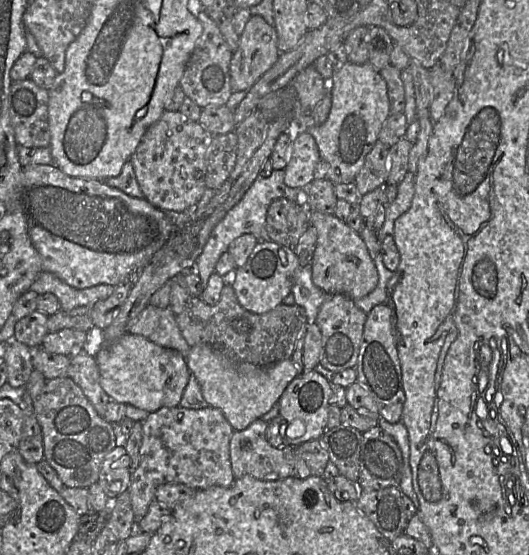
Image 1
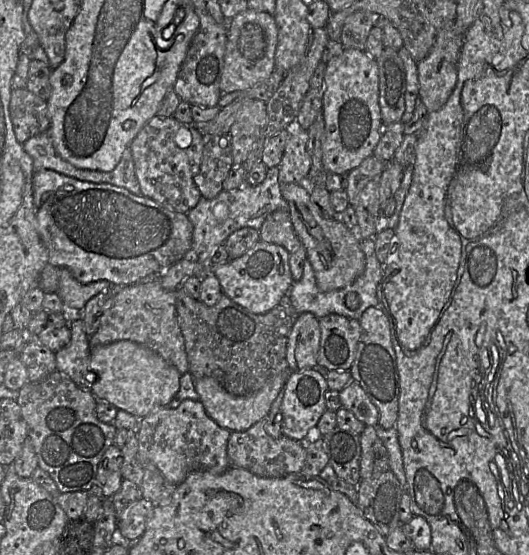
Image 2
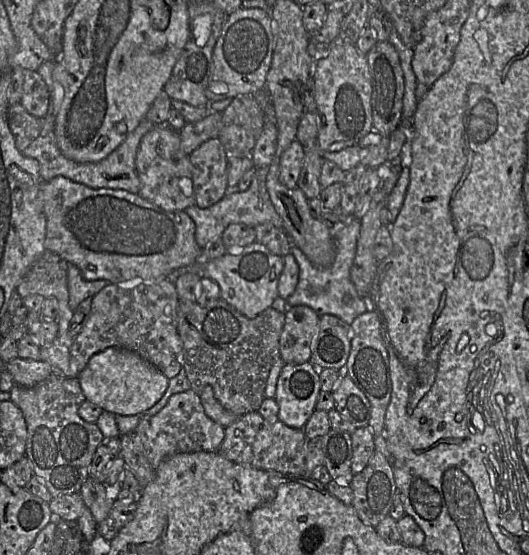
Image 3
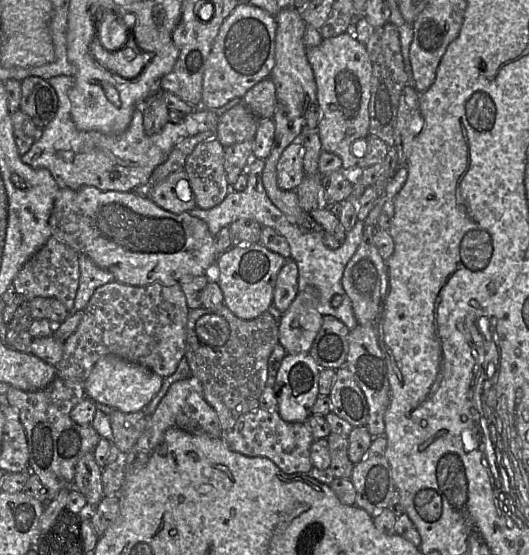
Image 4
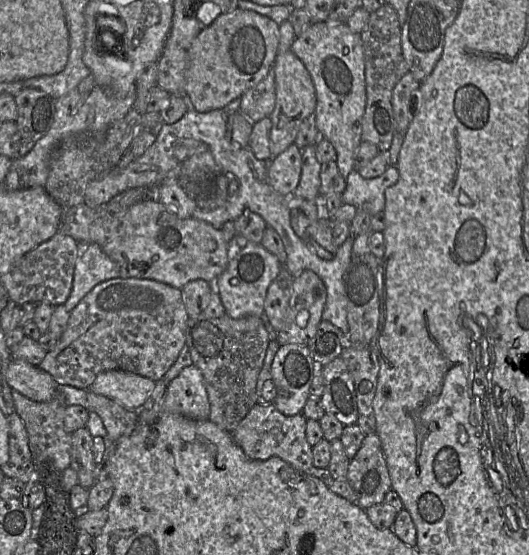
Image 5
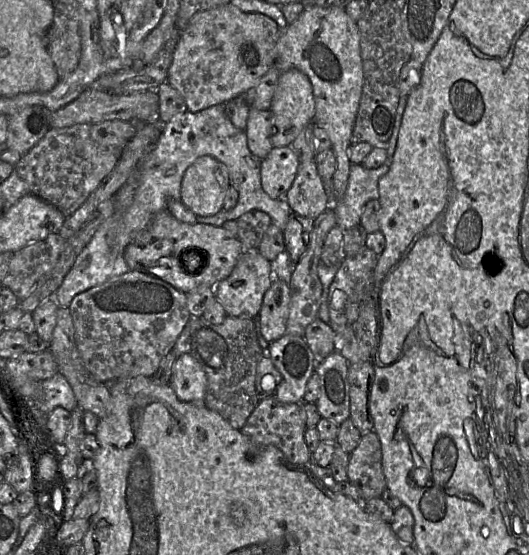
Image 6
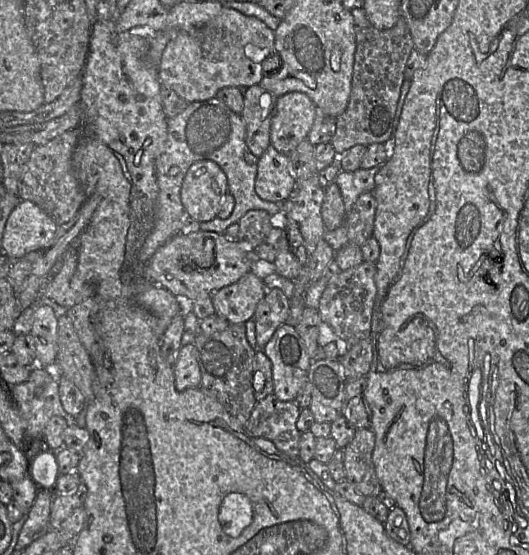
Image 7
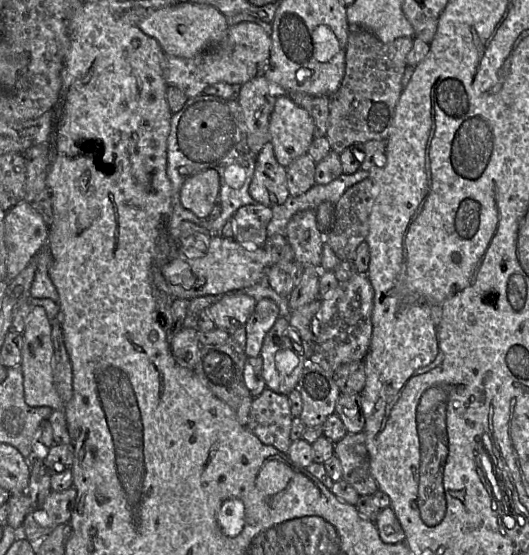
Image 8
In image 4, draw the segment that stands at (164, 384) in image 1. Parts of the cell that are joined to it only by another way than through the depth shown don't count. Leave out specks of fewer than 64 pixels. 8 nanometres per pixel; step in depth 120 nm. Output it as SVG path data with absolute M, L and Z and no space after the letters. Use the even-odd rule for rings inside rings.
M114 355L101 357L83 382L86 397L124 413L143 411L160 391L163 379L149 368Z

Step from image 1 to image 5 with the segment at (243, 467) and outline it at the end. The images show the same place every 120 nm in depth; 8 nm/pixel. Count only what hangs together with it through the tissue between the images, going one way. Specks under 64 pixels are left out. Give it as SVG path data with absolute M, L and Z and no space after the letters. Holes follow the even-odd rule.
M256 403L231 432L234 442L251 460L267 460L273 456L281 458L295 469L308 471L313 466L312 446L306 439L307 419L302 413L287 416L274 404Z

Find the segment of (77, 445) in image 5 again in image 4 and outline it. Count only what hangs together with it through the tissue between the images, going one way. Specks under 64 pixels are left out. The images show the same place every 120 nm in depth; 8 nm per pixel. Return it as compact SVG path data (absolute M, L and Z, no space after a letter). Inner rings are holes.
M93 453L85 454L75 468L74 488L85 496L91 507L96 507L104 498L101 474L102 468L96 463Z

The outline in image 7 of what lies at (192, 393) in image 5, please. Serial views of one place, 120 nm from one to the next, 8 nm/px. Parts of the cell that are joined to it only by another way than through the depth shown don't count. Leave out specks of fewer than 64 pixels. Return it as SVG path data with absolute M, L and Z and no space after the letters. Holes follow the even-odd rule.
M194 344L182 345L174 365L175 386L178 391L201 387L201 370Z

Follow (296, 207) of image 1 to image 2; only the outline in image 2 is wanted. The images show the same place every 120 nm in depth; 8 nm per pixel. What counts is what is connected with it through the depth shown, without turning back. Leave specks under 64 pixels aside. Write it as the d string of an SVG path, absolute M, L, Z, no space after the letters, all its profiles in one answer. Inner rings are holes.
M276 210L266 217L259 229L259 239L279 245L289 253L302 245L294 231L289 211L283 210Z

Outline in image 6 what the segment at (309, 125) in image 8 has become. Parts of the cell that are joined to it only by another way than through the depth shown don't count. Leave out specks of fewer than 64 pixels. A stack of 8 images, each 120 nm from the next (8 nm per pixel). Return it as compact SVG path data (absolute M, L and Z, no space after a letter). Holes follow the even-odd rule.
M295 68L283 72L279 76L269 110L272 113L272 123L269 130L272 146L291 146L302 129L314 121L315 101L312 85L307 75Z

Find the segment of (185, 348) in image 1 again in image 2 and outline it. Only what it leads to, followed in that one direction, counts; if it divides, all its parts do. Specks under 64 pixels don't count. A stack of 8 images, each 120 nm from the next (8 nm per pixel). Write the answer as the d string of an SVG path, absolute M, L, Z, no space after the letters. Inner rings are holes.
M159 280L138 282L127 286L111 286L110 290L104 291L111 292L111 305L103 314L96 332L89 337L90 348L107 345L120 340L129 340L149 348L177 368L182 375L188 372L189 364L185 351L184 339L176 316L175 291L165 290L161 286Z

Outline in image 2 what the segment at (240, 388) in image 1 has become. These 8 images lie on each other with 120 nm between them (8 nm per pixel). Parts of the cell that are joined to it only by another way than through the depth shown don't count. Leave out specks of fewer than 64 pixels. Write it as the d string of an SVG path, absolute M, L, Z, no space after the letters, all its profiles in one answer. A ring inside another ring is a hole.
M285 370L277 374L260 390L250 396L234 396L228 393L221 384L212 377L196 379L194 380L194 386L207 415L212 420L214 420L221 428L225 428L231 432L241 432L249 429L270 413L273 401L277 398L281 390L284 391L285 384L291 372L293 371Z

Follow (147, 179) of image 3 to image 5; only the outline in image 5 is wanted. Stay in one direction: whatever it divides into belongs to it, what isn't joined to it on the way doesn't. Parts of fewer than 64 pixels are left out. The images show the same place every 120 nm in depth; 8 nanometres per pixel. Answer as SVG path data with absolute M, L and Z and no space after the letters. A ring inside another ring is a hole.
M166 181L153 190L150 198L157 199L172 212L175 212L179 218L192 217L198 207L196 200L187 194L180 181Z

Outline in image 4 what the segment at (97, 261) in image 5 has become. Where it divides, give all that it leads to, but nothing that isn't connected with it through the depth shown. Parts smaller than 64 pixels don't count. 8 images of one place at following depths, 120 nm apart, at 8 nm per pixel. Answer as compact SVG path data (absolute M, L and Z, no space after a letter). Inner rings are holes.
M79 254L78 261L79 281L71 312L83 311L98 287L115 280L111 272L95 265L88 256Z

